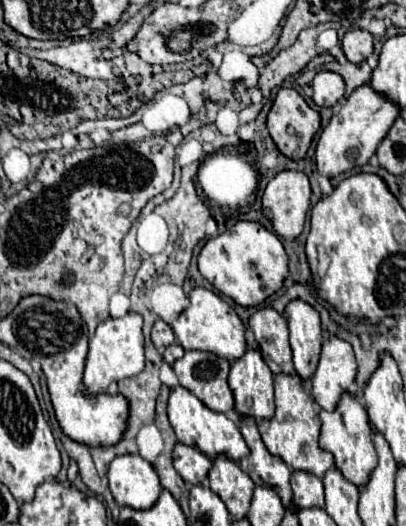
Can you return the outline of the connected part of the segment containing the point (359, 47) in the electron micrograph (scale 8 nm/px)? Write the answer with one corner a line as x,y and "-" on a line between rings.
353,28
353,30
345,32
341,44
343,44
343,52
345,52
347,60
361,62
373,52
373,34
367,30
361,30
361,28

